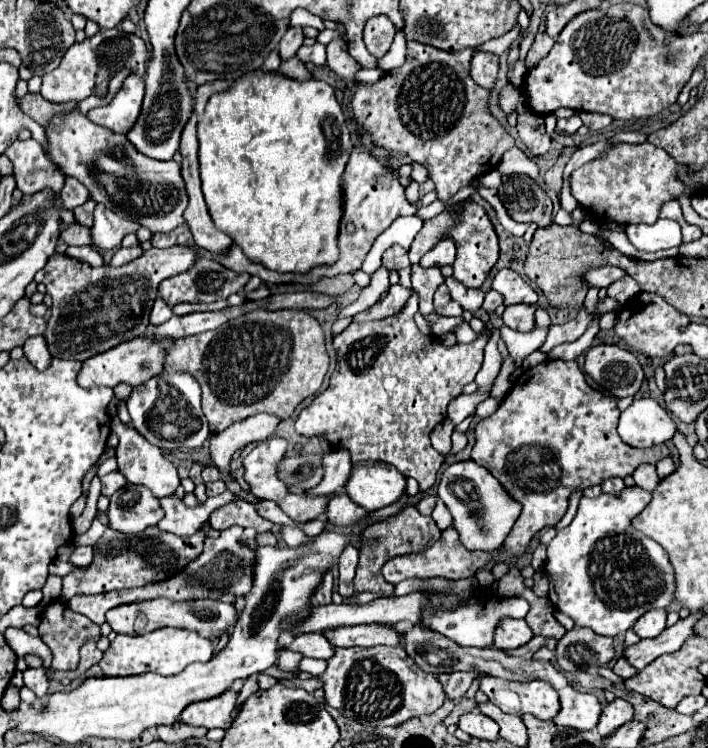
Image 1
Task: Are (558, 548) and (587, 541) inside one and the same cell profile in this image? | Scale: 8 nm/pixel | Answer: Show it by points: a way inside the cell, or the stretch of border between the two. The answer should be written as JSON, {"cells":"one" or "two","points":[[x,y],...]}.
{"cells":"one","points":[[563,550]]}

